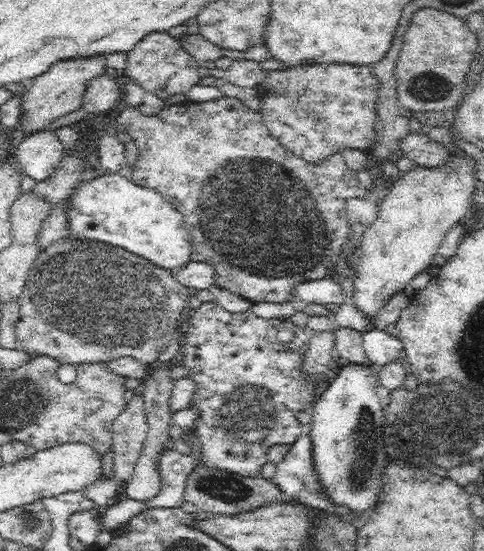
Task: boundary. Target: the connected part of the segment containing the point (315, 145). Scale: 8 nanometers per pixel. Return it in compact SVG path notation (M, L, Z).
M369 64L292 66L267 73L265 82L257 87L262 100L265 122L275 137L287 150L301 155L309 162L319 162L334 150L354 148L365 151L376 141L373 119L375 116L376 80Z

